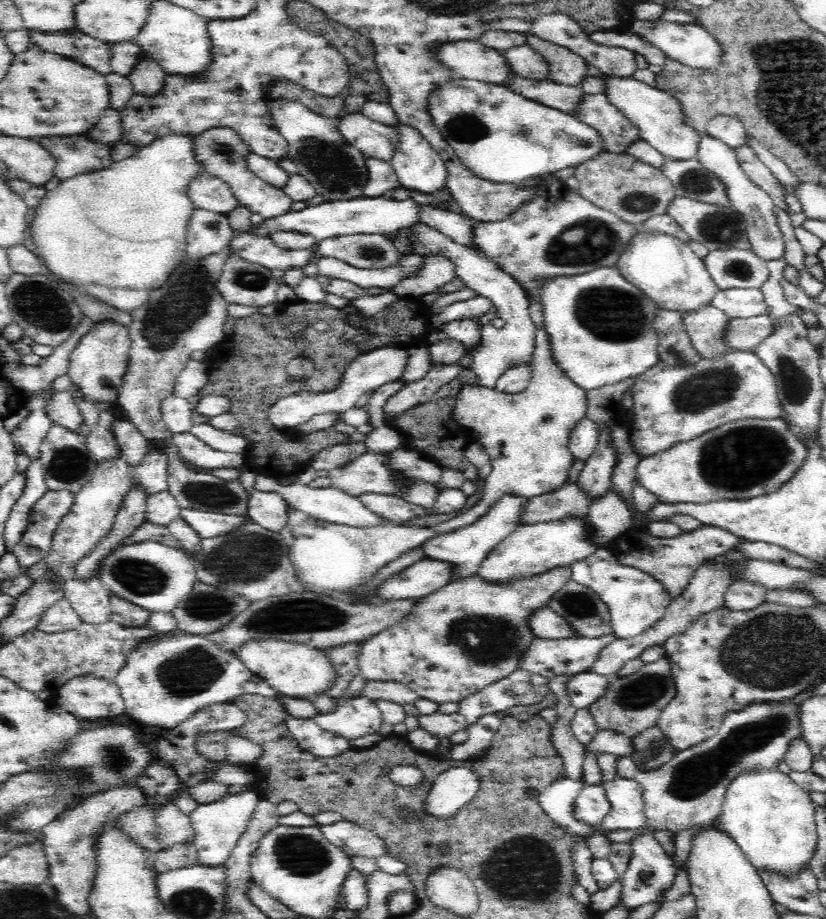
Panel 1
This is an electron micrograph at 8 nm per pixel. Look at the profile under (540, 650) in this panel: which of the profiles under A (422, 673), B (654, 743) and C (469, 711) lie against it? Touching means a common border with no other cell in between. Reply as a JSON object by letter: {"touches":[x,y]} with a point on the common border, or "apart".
{"A":{"touches":[524,651]},"B":"apart","C":{"touches":[534,674]}}

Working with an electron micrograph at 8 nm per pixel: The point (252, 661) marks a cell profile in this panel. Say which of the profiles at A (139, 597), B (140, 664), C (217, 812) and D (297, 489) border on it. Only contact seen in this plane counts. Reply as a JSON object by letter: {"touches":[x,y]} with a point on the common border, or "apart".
{"A":"apart","B":{"touches":[257,675]},"C":"apart","D":"apart"}

